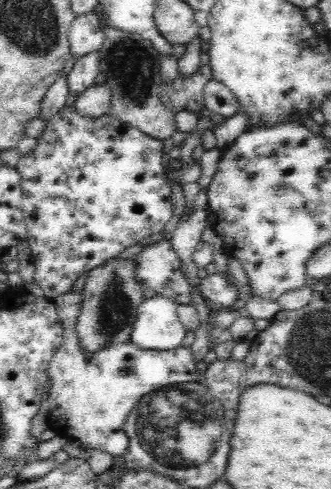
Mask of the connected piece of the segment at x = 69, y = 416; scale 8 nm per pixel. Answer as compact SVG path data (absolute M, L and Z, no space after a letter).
M71 291L52 300L64 334L63 342L51 358L47 370L52 381L47 424L56 435L76 439L82 447L98 448L112 456L120 456L128 448L128 437L122 431L124 420L139 404L140 398L167 384L202 380L202 372L196 367L197 362L190 347L183 346L167 351L151 351L132 343L122 343L108 345L88 357L80 349L75 328L82 300L80 293Z

